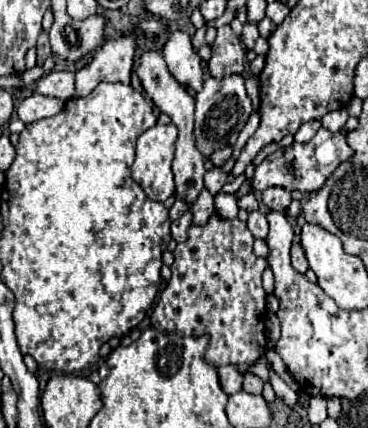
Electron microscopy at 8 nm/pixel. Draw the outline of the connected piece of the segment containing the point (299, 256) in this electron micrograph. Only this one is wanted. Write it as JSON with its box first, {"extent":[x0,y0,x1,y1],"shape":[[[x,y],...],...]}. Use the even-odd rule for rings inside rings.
{"extent":[291,244,309,274],"shape":[[[293,244],[291,248],[291,260],[293,260],[293,268],[301,274],[305,274],[309,270],[309,264],[307,264],[307,258],[305,258],[305,250],[301,244]]]}

